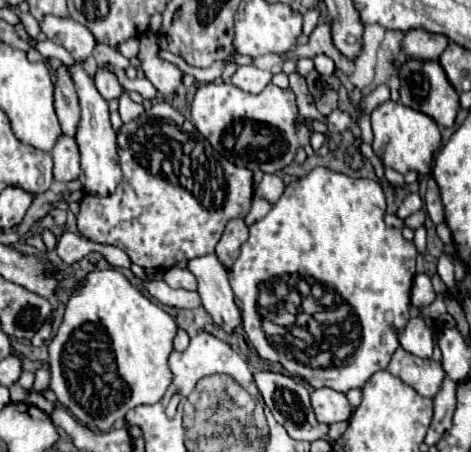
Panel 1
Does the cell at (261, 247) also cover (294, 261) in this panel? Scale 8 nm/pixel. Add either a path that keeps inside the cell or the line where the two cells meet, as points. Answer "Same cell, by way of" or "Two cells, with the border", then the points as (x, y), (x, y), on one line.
Same cell, by way of (263, 244)

